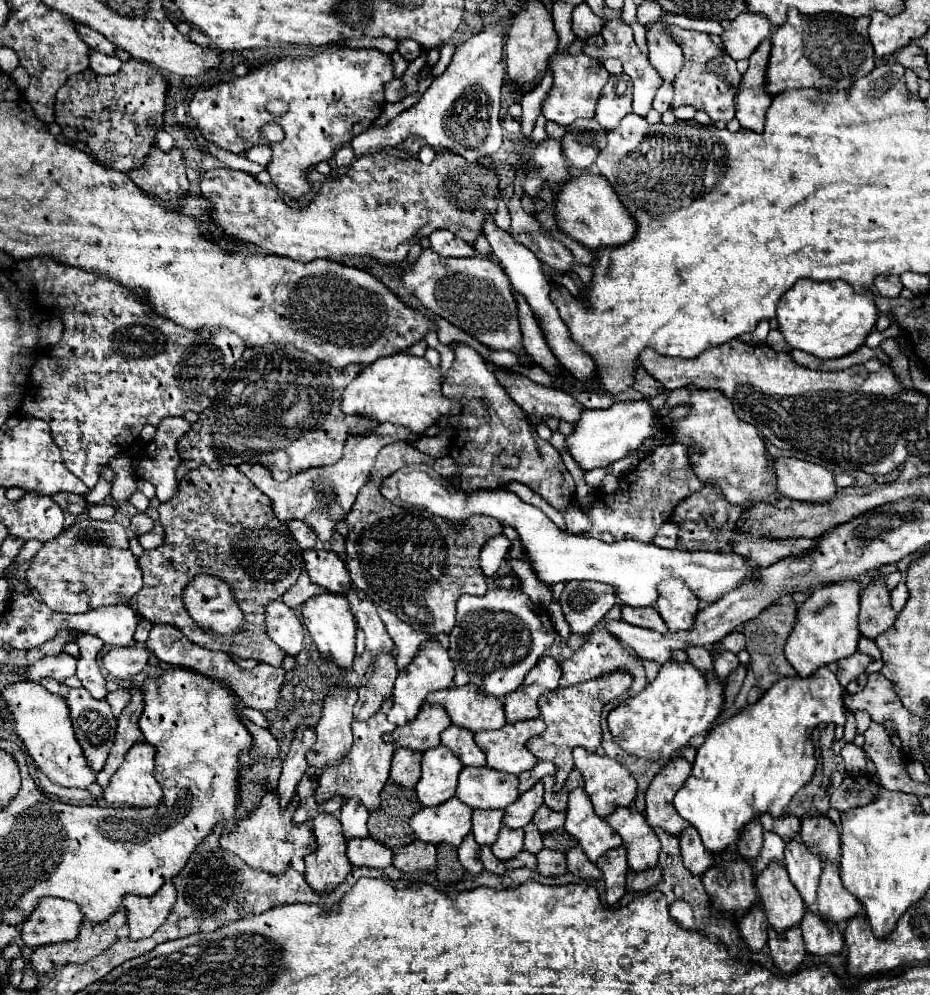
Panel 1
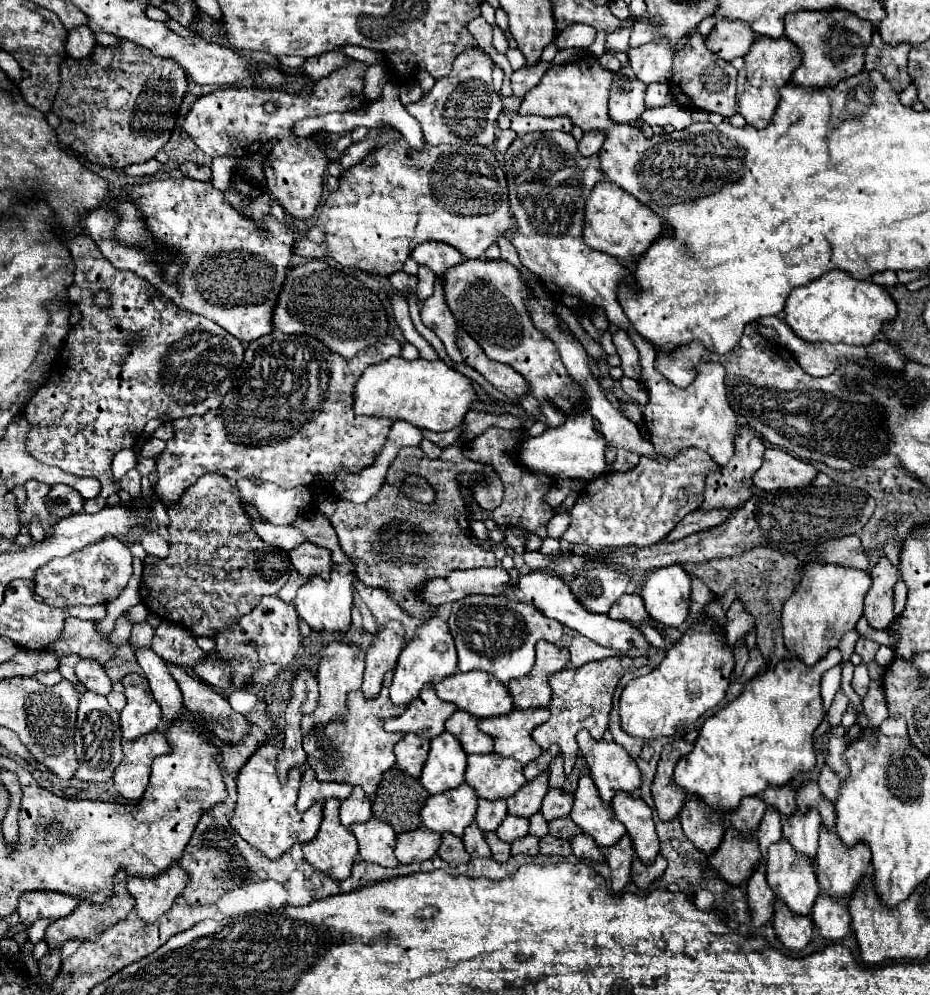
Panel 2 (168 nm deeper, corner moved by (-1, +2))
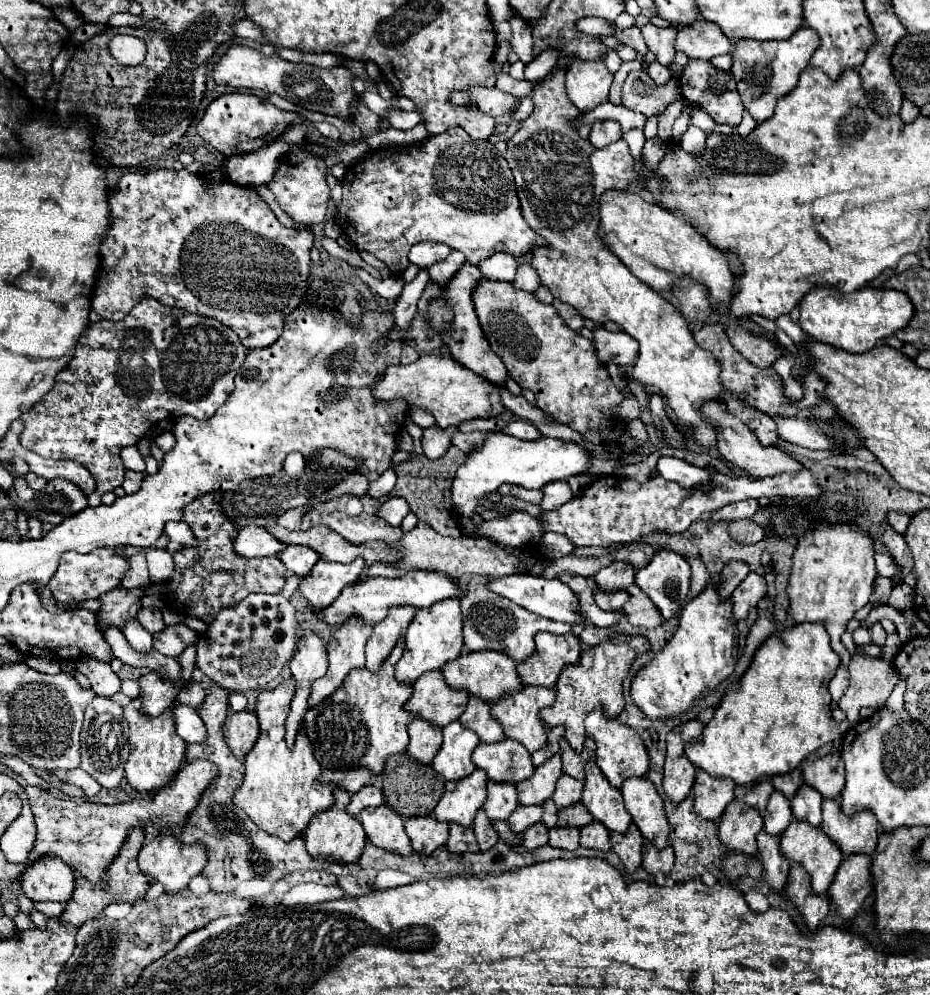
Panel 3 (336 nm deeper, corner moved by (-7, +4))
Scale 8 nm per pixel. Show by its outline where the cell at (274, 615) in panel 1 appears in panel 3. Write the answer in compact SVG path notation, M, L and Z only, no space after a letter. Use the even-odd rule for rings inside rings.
M249 595L245 601L221 609L207 631L199 635L197 669L229 693L265 689L295 653L295 629L295 609L283 595Z

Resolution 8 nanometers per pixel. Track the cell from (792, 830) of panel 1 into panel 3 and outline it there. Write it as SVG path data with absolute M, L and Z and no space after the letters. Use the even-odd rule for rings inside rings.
M795 769L795 771L785 773L785 775L775 775L771 781L773 781L777 791L781 791L787 799L791 799L803 783L803 775L801 775L801 769Z

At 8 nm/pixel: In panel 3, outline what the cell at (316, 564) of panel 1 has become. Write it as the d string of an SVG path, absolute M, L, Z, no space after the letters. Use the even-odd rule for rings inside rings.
M289 545L281 553L277 553L277 557L283 561L283 565L287 567L289 573L299 575L299 577L309 575L315 561L319 559L319 555L313 549L303 547L303 545Z

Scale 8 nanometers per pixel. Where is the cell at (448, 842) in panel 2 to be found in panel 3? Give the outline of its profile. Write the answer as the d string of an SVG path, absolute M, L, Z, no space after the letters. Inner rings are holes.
M451 823L449 825L451 831L449 831L449 841L447 841L447 849L451 849L453 853L465 853L465 851L473 851L477 853L479 851L479 845L475 841L475 833L473 829L463 829L461 825L457 823Z

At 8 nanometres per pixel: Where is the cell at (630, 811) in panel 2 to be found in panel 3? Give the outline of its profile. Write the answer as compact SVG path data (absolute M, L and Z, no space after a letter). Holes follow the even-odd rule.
M631 777L621 785L621 793L627 811L633 817L633 823L641 829L643 837L657 849L663 849L669 837L669 821L655 785L647 777Z

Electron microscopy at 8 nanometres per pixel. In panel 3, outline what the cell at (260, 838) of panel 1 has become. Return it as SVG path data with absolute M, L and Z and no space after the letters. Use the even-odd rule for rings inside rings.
M293 677L271 691L261 691L255 701L255 715L259 719L259 739L245 755L245 779L233 793L233 803L241 807L257 827L283 841L291 841L305 831L311 817L333 805L333 787L319 783L321 765L313 755L313 745L305 737L305 727L297 733L293 749L285 743L285 717L295 693Z

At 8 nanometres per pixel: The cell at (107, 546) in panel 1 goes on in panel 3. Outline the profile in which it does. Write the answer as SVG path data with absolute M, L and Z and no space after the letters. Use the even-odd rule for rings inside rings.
M101 547L87 555L69 551L69 553L63 553L59 561L59 569L47 587L51 589L53 597L61 603L81 603L87 599L97 599L101 593L115 589L121 583L121 577L127 567L129 567L127 559L119 555L117 549L111 549L111 547Z

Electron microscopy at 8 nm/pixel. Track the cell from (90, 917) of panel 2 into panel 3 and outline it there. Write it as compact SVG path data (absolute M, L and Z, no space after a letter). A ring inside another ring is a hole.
M137 827L137 829L129 831L129 837L125 839L125 845L121 845L121 853L117 853L117 861L113 861L113 865L109 865L109 869L105 871L105 877L101 877L101 885L93 885L91 881L85 881L85 877L75 875L77 885L73 889L71 901L67 901L67 907L65 907L63 915L61 915L61 921L71 923L75 927L81 927L87 919L95 919L97 913L103 911L109 903L117 903L117 901L133 903L137 899L143 899L147 889L153 883L153 879L145 877L141 873L141 869L137 867L137 855L139 855L139 849L143 845L143 839L145 839L143 827Z

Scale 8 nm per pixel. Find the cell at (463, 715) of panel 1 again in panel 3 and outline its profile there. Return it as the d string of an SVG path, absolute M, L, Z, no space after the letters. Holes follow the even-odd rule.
M487 649L481 653L463 653L457 661L449 661L449 665L443 665L443 677L453 689L467 689L469 695L477 695L485 701L497 701L507 691L517 691L523 687L515 665L517 663L511 657L505 657L505 653Z

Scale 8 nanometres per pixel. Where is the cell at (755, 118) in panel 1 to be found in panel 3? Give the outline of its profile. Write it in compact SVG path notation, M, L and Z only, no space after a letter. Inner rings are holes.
M803 27L795 35L791 35L785 41L755 41L755 39L741 39L733 45L729 55L733 57L731 73L737 81L737 91L741 95L741 101L745 109L751 113L751 117L757 123L763 123L773 115L775 103L791 93L799 81L799 73L807 67L811 55L819 47L819 35Z

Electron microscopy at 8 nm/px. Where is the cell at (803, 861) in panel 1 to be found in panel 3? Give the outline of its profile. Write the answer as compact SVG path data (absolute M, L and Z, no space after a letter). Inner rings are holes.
M801 785L801 789L795 793L791 801L791 809L793 809L795 819L807 821L811 825L819 825L821 823L821 803L823 803L821 793L817 793L809 785Z

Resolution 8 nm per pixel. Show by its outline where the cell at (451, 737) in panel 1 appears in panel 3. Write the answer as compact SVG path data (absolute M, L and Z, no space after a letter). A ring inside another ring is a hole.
M469 697L467 709L459 717L461 725L475 731L483 743L503 741L503 729L497 719L491 717L491 705L485 705L485 701L477 701L477 697Z

